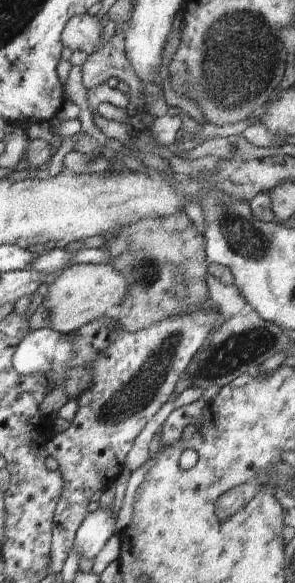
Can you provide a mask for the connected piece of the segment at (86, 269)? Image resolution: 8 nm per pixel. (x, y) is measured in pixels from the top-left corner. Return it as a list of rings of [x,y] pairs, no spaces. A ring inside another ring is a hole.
[[[79,263],[65,267],[51,282],[43,303],[53,330],[67,334],[76,332],[83,325],[103,317],[109,308],[121,304],[129,287],[125,275],[111,264]]]

